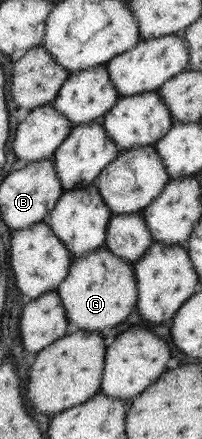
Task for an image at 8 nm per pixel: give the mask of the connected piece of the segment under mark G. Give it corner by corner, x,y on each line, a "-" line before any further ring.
99,247
83,256
71,259
67,274
57,285
56,293
63,305
68,323
84,331
101,331
123,322
136,306
138,292
133,264

